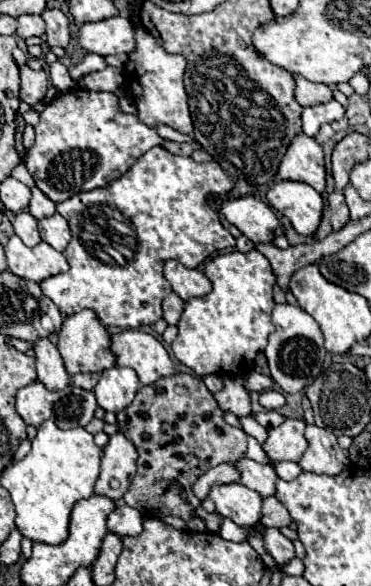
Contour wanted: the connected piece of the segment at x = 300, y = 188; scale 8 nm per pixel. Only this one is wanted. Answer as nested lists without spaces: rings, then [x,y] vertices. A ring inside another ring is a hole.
[[[275,181],[267,191],[269,205],[287,217],[297,233],[313,235],[323,213],[321,195],[307,183]]]

